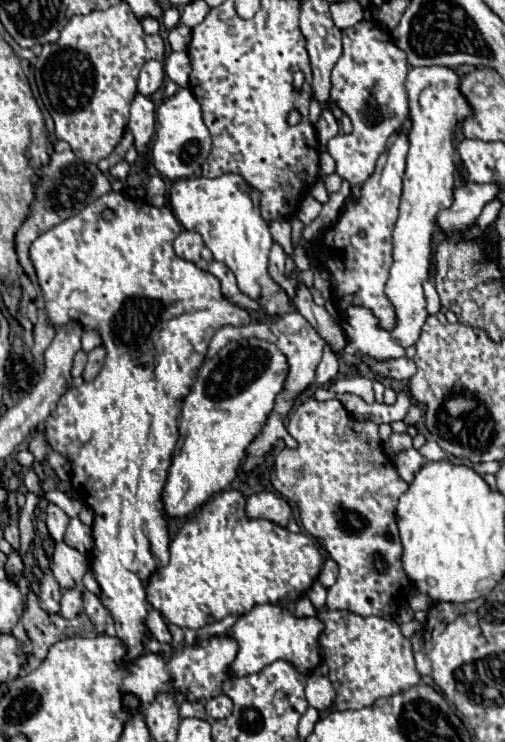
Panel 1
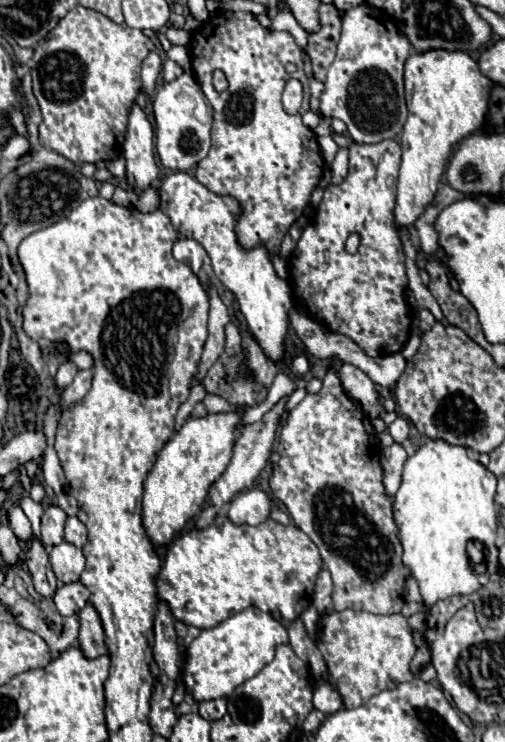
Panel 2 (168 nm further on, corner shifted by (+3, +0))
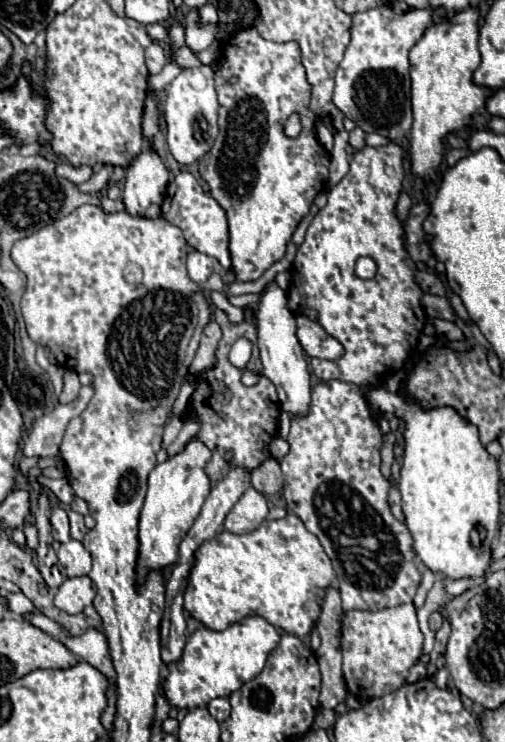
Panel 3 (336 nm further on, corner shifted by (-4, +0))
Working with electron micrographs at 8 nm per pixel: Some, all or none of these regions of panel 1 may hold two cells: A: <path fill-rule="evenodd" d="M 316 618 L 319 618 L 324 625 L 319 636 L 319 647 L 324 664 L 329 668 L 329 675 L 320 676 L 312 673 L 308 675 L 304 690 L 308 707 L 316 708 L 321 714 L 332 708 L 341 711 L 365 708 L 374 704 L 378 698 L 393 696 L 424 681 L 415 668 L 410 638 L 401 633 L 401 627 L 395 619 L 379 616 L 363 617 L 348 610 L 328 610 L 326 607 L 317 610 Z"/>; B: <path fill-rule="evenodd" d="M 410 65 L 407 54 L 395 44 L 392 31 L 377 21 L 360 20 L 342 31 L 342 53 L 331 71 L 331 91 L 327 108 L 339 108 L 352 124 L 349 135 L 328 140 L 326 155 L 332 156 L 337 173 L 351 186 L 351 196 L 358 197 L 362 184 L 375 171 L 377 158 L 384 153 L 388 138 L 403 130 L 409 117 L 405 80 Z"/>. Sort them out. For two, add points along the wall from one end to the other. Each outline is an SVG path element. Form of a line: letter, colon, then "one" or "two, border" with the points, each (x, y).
A: two, border (328, 676), (335, 693), (334, 707)
B: one

